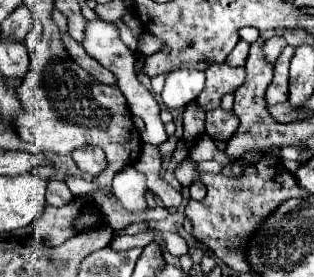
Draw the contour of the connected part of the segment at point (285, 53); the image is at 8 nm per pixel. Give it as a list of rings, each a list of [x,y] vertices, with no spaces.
[[[286,46],[282,50],[282,54],[276,60],[276,70],[274,70],[274,78],[266,90],[266,104],[280,104],[288,100],[288,66],[290,60],[294,56],[294,48]]]

